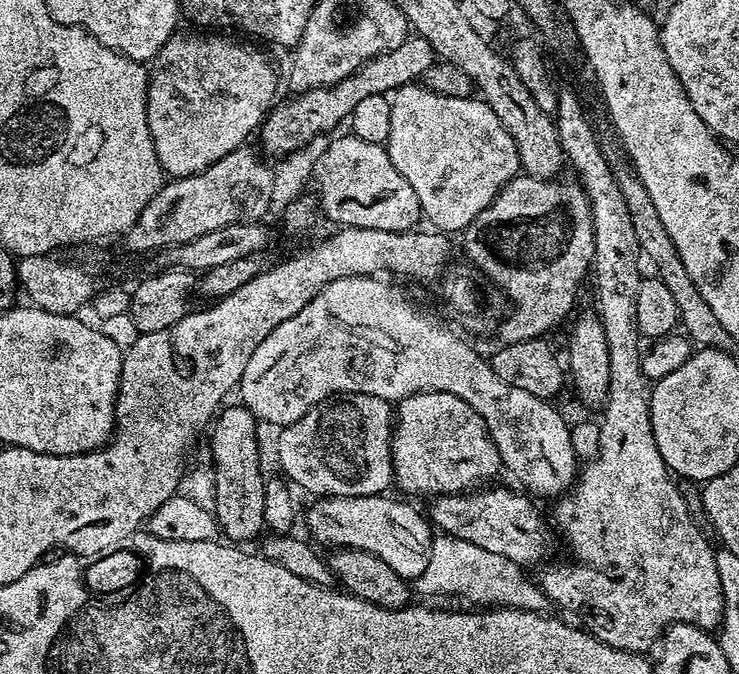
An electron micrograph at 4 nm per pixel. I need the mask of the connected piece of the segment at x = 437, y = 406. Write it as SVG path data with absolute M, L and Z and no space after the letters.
M419 392L407 396L406 399L399 401L394 408L394 427L392 430L392 475L394 477L395 487L401 488L404 492L409 492L412 496L428 496L435 498L437 496L447 496L449 494L460 494L465 490L471 489L479 480L488 480L496 471L501 471L500 454L498 446L492 441L492 435L488 432L488 427L484 420L470 407L461 396L455 396L449 392Z

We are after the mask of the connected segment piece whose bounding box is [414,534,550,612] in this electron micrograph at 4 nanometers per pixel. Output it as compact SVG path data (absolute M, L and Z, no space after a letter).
M443 534L437 535L432 542L432 550L427 553L422 574L416 577L414 588L424 596L461 596L469 600L472 606L495 606L497 608L517 608L527 612L544 612L549 607L548 596L542 591L539 583L527 576L525 569L519 564L502 558L502 554L490 554L490 550L482 550L482 546L474 546L474 542L466 542L462 538L454 538Z

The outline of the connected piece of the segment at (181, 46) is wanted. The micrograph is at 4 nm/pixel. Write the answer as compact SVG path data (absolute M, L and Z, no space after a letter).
M191 30L192 32L177 31L175 36L168 40L166 46L160 51L160 55L154 61L154 67L151 69L148 78L148 125L150 126L150 138L154 142L154 150L158 154L158 162L161 169L169 177L181 178L184 176L194 176L214 166L226 154L230 154L235 148L241 147L248 135L255 133L263 124L265 116L272 111L277 103L276 97L276 68L268 61L268 56L264 52L259 52L256 48L251 48L248 44L235 44L232 40L227 40L224 34L205 34L200 30Z

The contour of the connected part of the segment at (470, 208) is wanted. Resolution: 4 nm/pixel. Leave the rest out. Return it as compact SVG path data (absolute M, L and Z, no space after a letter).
M413 82L396 89L391 93L390 99L392 102L390 106L390 138L386 145L390 154L390 162L394 162L398 174L402 174L402 178L406 178L406 182L410 182L410 186L414 186L414 194L418 194L423 219L429 220L432 223L429 225L433 229L445 234L463 233L464 228L470 226L470 222L474 222L474 218L478 218L478 214L482 214L482 210L486 210L490 206L490 202L494 202L494 198L521 171L520 158L514 144L514 138L510 138L506 126L502 126L498 122L498 114L494 114L494 110L490 110L490 106L480 98L450 98L443 96L441 92L431 92L429 88L424 87L423 83Z

